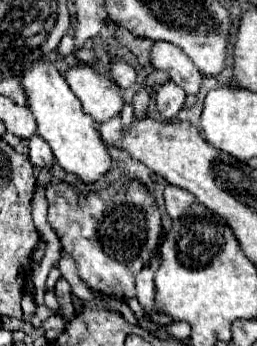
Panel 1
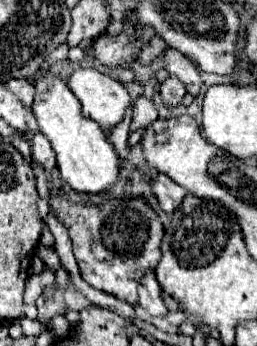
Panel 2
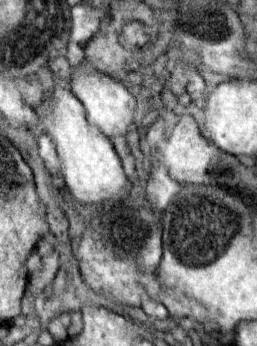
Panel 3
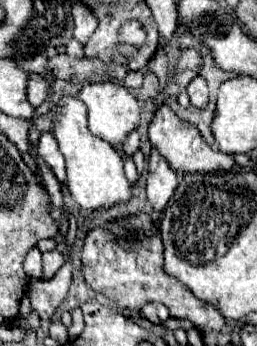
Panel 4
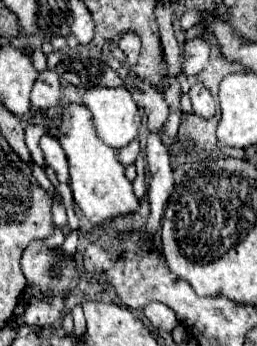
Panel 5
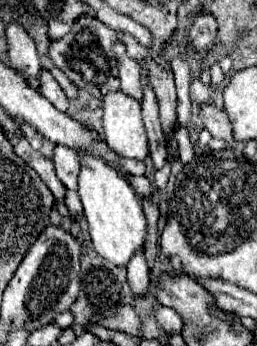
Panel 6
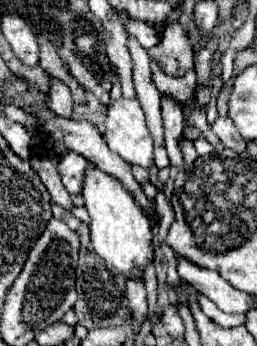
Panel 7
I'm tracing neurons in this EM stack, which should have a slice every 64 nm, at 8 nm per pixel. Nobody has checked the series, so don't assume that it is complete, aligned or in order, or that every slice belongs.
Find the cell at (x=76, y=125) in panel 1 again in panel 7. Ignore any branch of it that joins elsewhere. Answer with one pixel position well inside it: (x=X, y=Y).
(x=121, y=234)

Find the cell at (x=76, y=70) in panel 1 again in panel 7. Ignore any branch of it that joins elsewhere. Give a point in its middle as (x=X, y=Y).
(x=128, y=133)

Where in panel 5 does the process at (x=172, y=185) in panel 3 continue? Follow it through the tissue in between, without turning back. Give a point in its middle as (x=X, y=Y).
(x=160, y=171)

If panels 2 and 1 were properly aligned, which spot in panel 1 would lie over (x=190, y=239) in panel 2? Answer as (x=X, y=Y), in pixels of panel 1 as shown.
(x=190, y=239)

